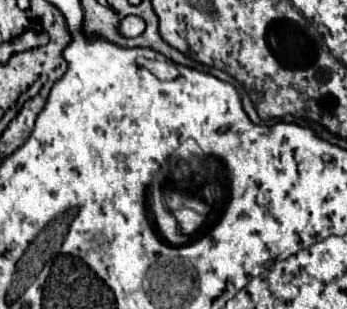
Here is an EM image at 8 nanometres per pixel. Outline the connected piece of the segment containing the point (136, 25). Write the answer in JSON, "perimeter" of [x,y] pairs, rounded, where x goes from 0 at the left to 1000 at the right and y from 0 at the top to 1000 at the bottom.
{"perimeter":[[[363,52],[340,78],[340,104],[357,123],[392,123],[392,117],[403,117],[415,104],[415,71],[398,52]]]}

